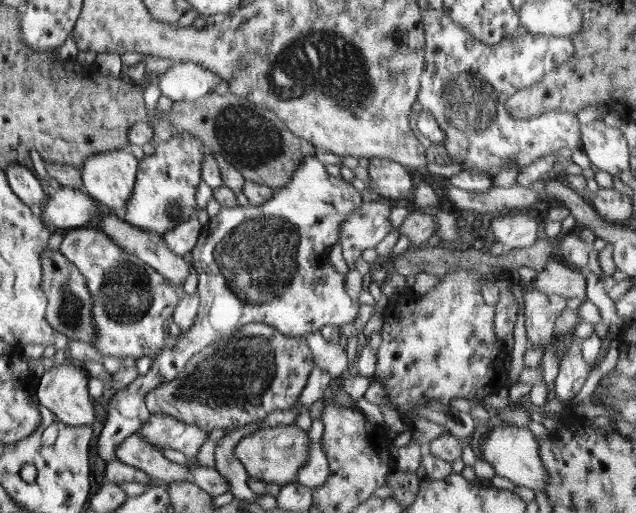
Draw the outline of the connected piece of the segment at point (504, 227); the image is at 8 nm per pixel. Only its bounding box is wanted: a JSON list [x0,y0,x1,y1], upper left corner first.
[491,212,537,250]

